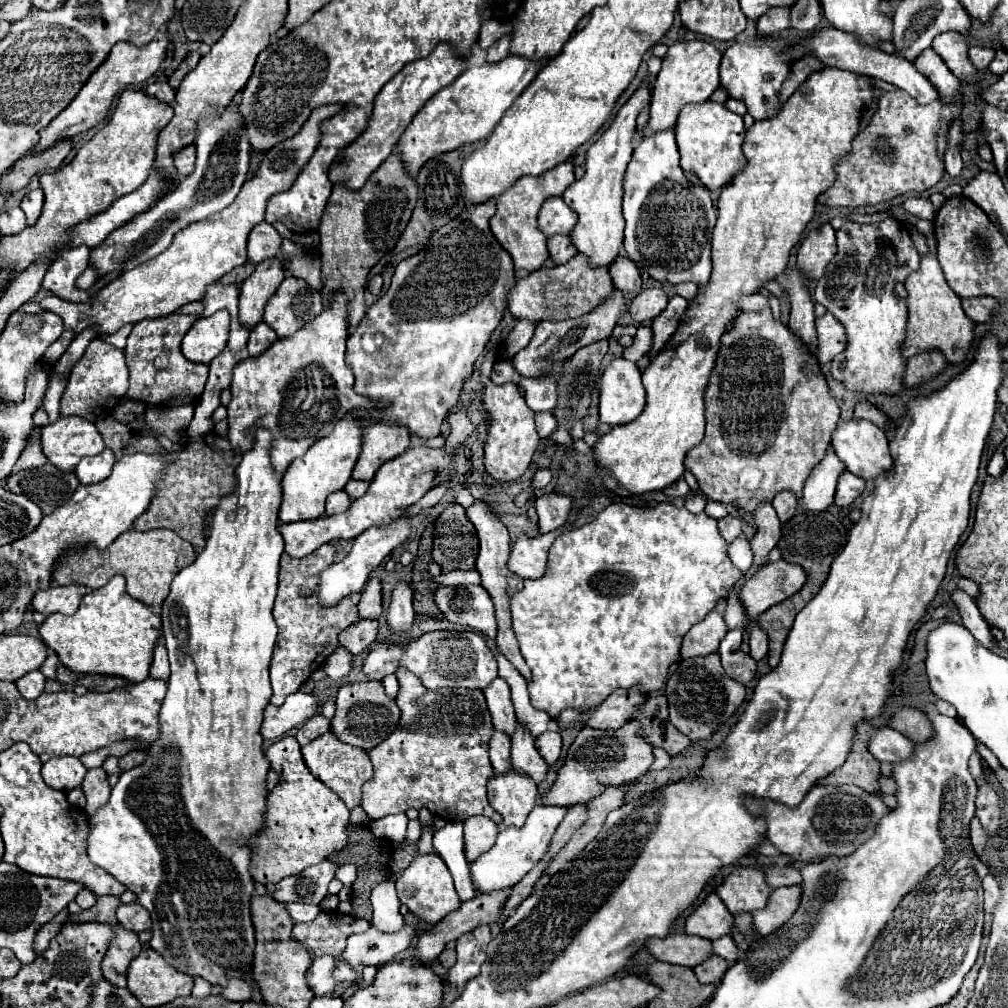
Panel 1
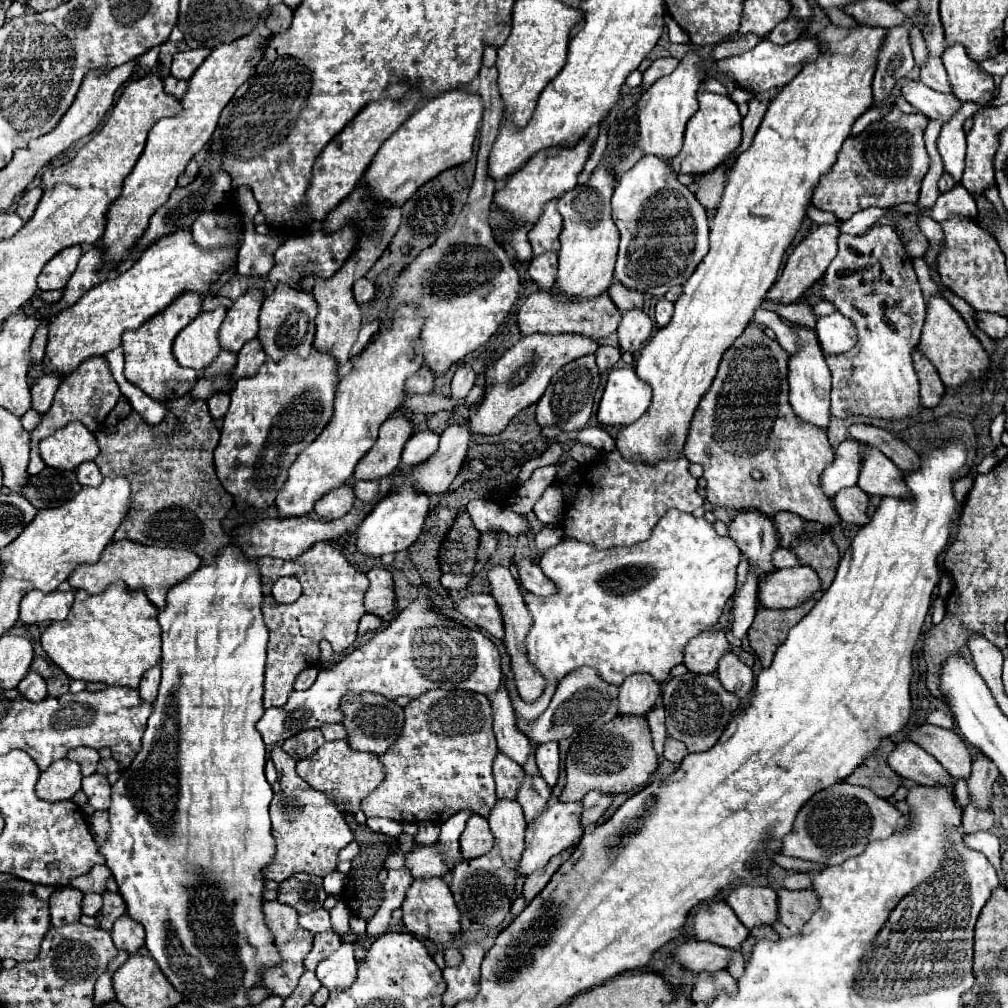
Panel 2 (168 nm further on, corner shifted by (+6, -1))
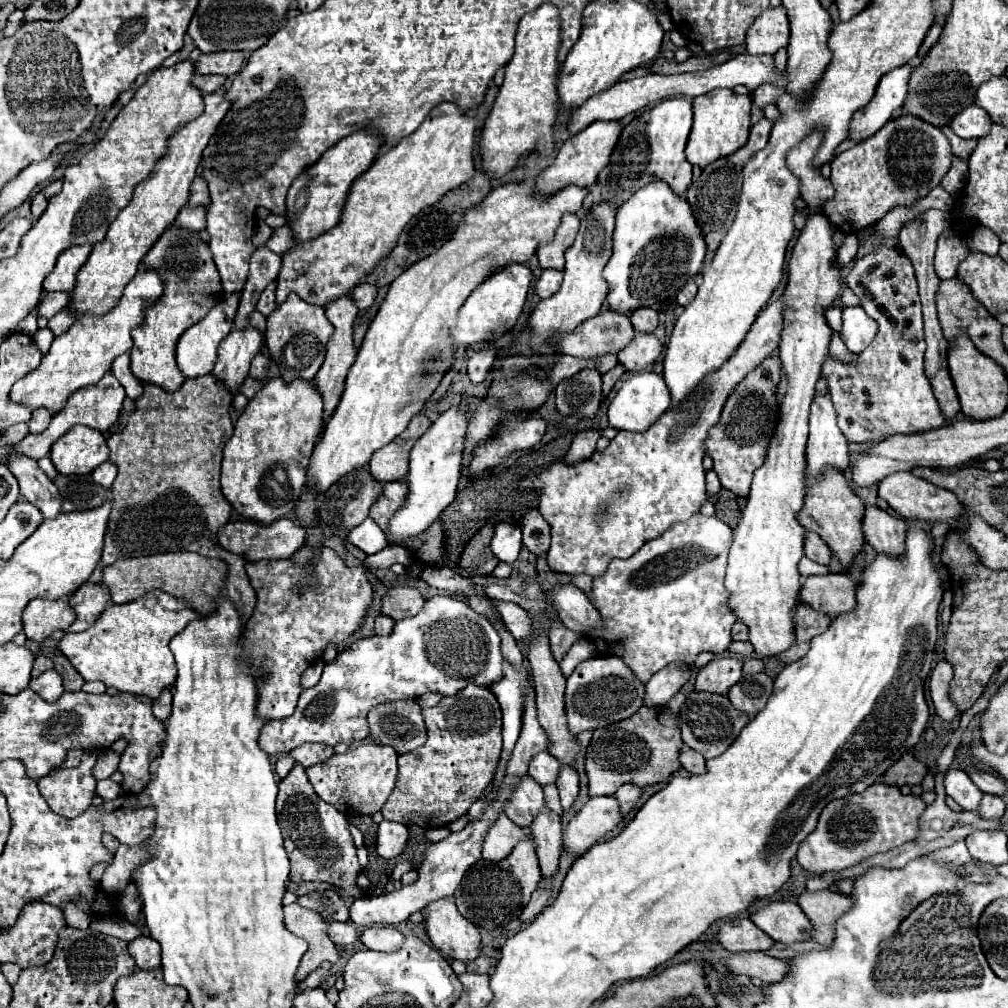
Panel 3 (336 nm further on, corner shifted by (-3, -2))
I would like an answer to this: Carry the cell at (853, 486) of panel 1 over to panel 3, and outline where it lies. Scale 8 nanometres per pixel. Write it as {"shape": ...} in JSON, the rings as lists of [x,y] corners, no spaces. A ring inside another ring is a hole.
{"shape":[[[865,508],[863,532],[867,544],[871,544],[875,552],[891,556],[905,554],[907,522],[903,518],[893,518],[881,508]]]}

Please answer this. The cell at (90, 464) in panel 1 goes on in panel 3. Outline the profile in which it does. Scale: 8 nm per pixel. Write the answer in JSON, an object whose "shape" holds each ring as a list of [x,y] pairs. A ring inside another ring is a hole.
{"shape":[[[109,460],[103,462],[101,466],[97,466],[97,468],[93,470],[93,480],[95,480],[97,484],[105,486],[105,488],[111,488],[115,476],[117,476],[117,466],[115,466],[113,462],[109,462]]]}

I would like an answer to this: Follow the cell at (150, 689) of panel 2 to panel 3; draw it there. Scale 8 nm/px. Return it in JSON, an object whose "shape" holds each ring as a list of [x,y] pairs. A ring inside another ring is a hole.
{"shape":[[[163,690],[163,694],[153,702],[153,714],[155,718],[159,718],[161,722],[165,722],[171,714],[171,690]]]}

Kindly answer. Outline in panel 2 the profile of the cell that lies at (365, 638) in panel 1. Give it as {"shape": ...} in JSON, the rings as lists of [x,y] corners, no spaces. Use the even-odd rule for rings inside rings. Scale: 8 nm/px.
{"shape":[[[366,613],[362,619],[360,619],[360,627],[358,627],[358,635],[366,635],[368,631],[376,631],[380,627],[382,619],[380,617],[374,617],[370,613]]]}

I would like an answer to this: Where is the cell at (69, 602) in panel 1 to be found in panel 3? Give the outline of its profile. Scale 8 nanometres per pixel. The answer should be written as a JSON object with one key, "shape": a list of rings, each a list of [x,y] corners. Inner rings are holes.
{"shape":[[[31,600],[23,610],[23,632],[33,642],[47,640],[55,630],[67,630],[75,612],[65,600]]]}

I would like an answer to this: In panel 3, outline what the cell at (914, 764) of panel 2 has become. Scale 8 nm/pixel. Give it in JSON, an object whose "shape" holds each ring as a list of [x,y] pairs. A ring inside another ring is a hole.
{"shape":[[[951,768],[945,774],[945,790],[947,790],[947,796],[951,796],[963,810],[969,810],[969,812],[979,810],[983,792],[973,784],[971,778],[967,778],[965,772]]]}

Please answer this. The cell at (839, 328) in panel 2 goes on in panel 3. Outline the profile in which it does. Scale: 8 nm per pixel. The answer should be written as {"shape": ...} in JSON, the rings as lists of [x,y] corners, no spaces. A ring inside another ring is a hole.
{"shape":[[[861,306],[843,308],[843,330],[841,338],[847,348],[855,354],[865,350],[877,334],[877,322],[865,314]]]}

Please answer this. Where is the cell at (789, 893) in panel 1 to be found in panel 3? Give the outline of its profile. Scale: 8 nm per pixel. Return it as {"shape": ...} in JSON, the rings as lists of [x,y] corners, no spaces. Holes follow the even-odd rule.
{"shape":[[[805,890],[799,896],[799,906],[809,916],[815,928],[813,940],[817,944],[829,946],[833,944],[833,926],[837,924],[837,918],[841,918],[841,914],[845,914],[853,906],[853,900],[833,890],[823,890],[823,892]]]}

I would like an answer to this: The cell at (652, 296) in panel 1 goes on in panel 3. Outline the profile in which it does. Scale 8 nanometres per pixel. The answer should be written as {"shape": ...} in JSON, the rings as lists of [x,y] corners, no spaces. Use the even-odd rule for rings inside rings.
{"shape":[[[635,332],[633,342],[623,348],[617,358],[619,364],[625,366],[627,372],[641,372],[645,368],[649,368],[659,356],[661,356],[661,342],[655,338],[655,334],[643,334],[643,332]]]}

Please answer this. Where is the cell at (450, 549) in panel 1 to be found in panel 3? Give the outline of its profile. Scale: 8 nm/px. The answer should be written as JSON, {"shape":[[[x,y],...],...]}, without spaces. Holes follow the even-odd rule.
{"shape":[[[483,526],[465,546],[459,566],[467,568],[467,570],[475,570],[479,574],[491,574],[495,570],[495,566],[499,564],[499,560],[495,558],[495,554],[491,552],[491,538],[493,538],[493,526]]]}

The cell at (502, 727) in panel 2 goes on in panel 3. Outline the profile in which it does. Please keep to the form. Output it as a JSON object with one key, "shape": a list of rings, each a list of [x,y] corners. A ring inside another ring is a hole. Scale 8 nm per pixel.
{"shape":[[[539,752],[531,764],[529,764],[529,776],[539,784],[539,786],[547,786],[547,784],[555,784],[557,774],[559,774],[561,764],[557,762],[557,758],[553,758],[549,752]]]}

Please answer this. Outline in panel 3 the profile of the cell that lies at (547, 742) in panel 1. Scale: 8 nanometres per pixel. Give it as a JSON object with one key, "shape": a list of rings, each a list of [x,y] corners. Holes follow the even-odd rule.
{"shape":[[[563,766],[561,772],[559,772],[559,778],[557,778],[557,788],[559,788],[559,794],[561,794],[563,808],[569,810],[579,796],[579,776],[577,776],[577,772],[569,766]]]}

